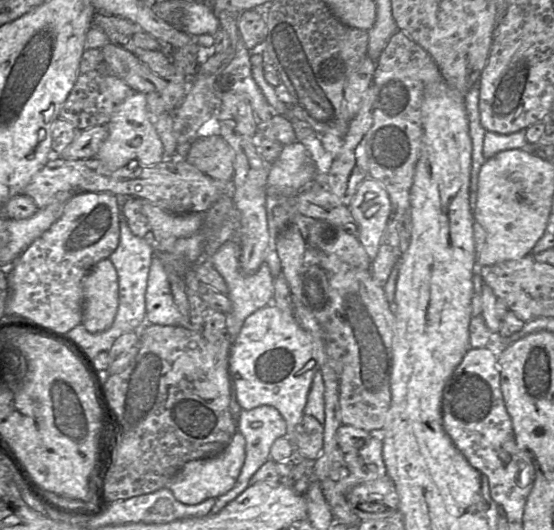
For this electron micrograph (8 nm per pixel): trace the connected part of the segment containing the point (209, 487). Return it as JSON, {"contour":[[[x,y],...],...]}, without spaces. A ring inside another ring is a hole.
{"contour":[[[236,432],[229,445],[218,455],[187,462],[169,481],[167,488],[175,498],[186,505],[196,505],[208,498],[214,498],[230,491],[241,472],[245,461],[245,438]]]}

